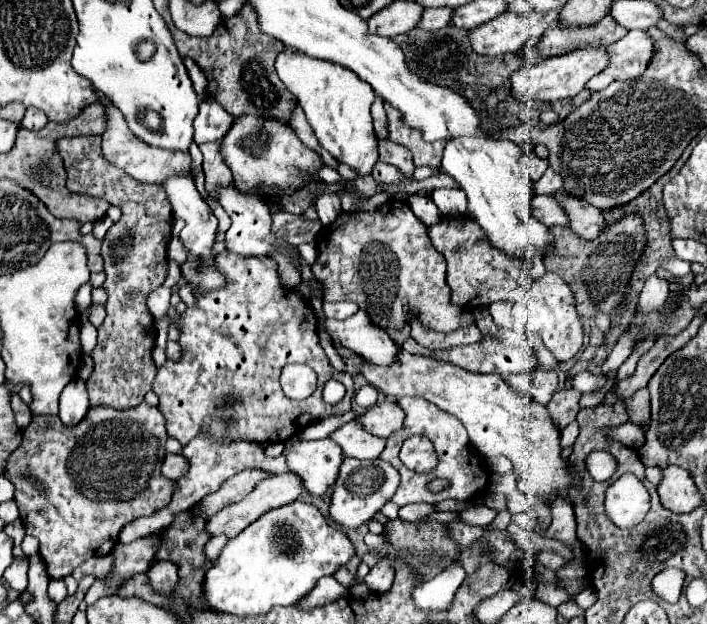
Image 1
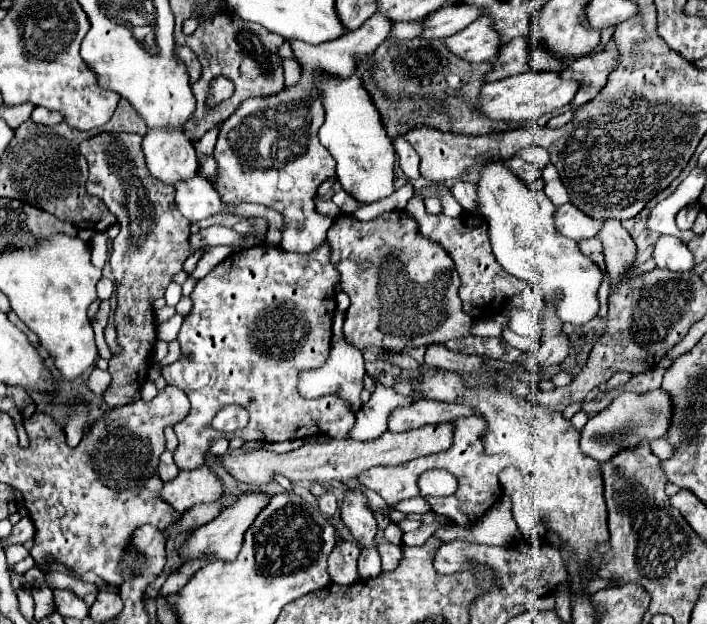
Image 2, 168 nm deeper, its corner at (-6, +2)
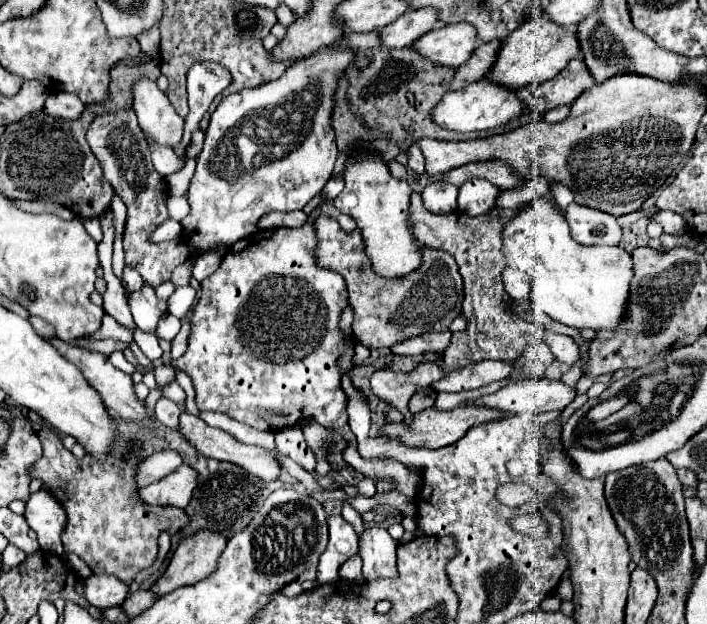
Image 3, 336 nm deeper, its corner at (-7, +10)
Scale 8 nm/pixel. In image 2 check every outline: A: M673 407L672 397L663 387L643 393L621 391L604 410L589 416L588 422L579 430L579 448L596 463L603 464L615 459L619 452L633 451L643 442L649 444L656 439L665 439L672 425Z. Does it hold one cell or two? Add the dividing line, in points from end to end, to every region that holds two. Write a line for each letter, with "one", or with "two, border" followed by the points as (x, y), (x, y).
A: one

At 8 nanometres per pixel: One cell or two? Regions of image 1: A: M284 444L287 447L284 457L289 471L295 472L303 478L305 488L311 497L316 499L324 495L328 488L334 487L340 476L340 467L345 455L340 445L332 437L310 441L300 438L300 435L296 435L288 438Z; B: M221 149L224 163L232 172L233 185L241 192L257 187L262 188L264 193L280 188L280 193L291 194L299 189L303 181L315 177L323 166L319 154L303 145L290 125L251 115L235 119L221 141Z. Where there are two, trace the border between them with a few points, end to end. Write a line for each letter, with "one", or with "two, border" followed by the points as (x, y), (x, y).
A: one
B: one

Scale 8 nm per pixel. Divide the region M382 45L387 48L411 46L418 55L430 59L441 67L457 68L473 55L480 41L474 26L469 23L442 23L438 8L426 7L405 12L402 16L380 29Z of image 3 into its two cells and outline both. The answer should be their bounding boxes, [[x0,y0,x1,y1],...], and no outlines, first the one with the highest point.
[[380,7,442,48],[412,23,480,68]]

